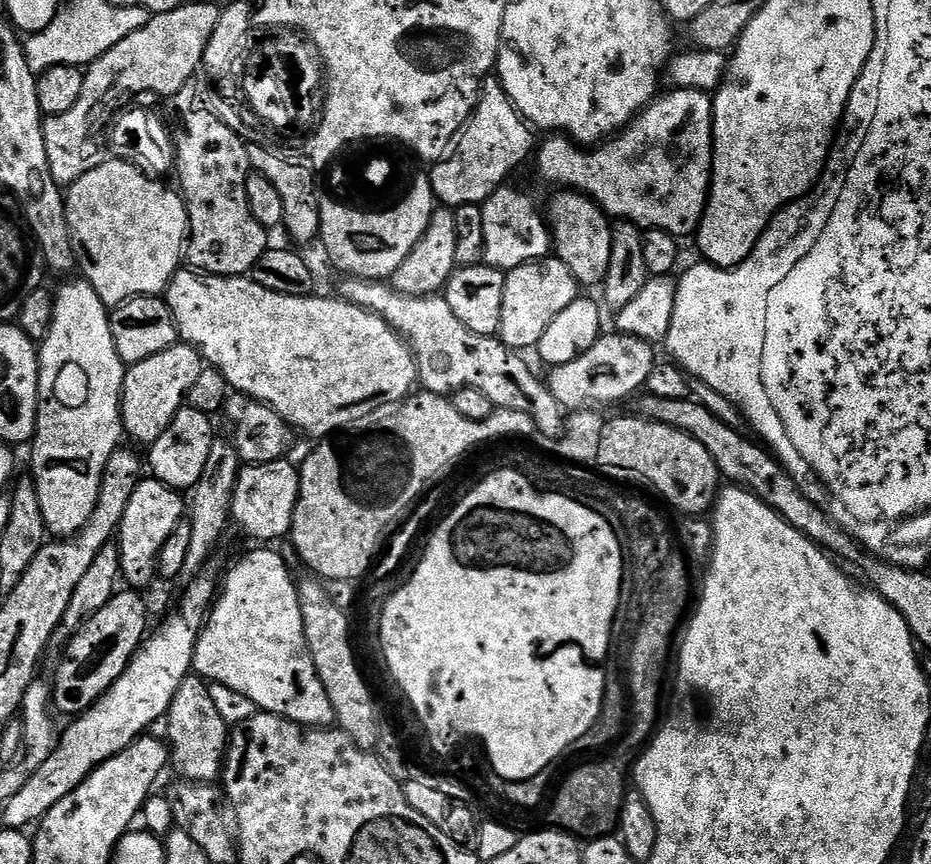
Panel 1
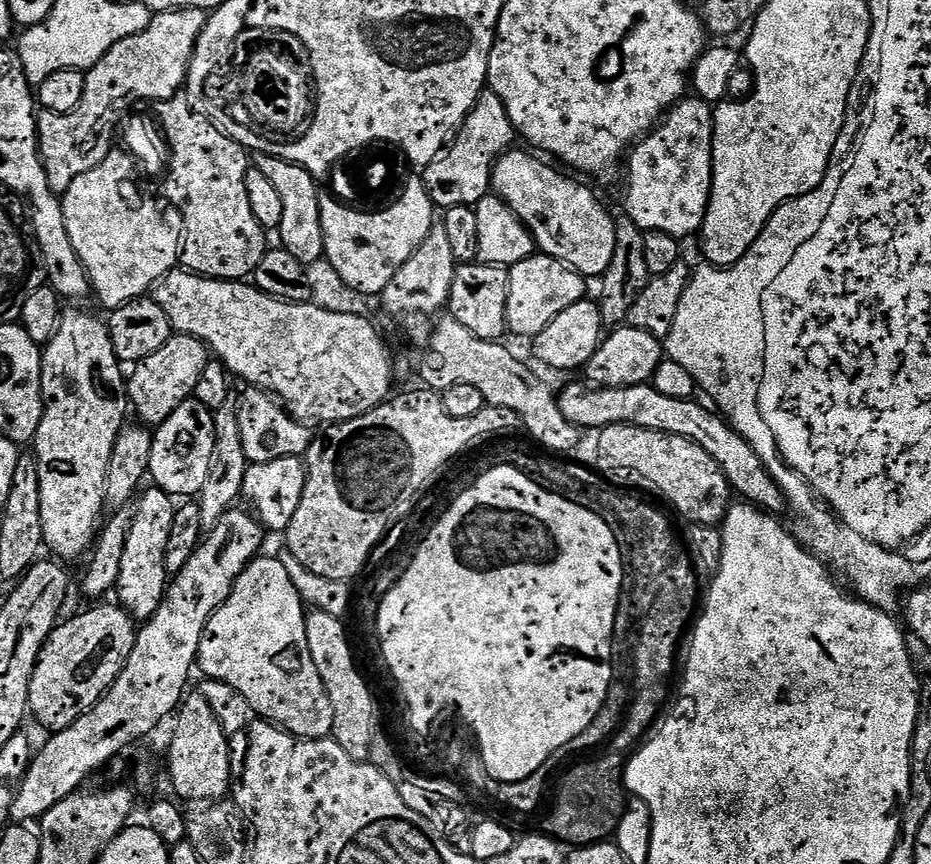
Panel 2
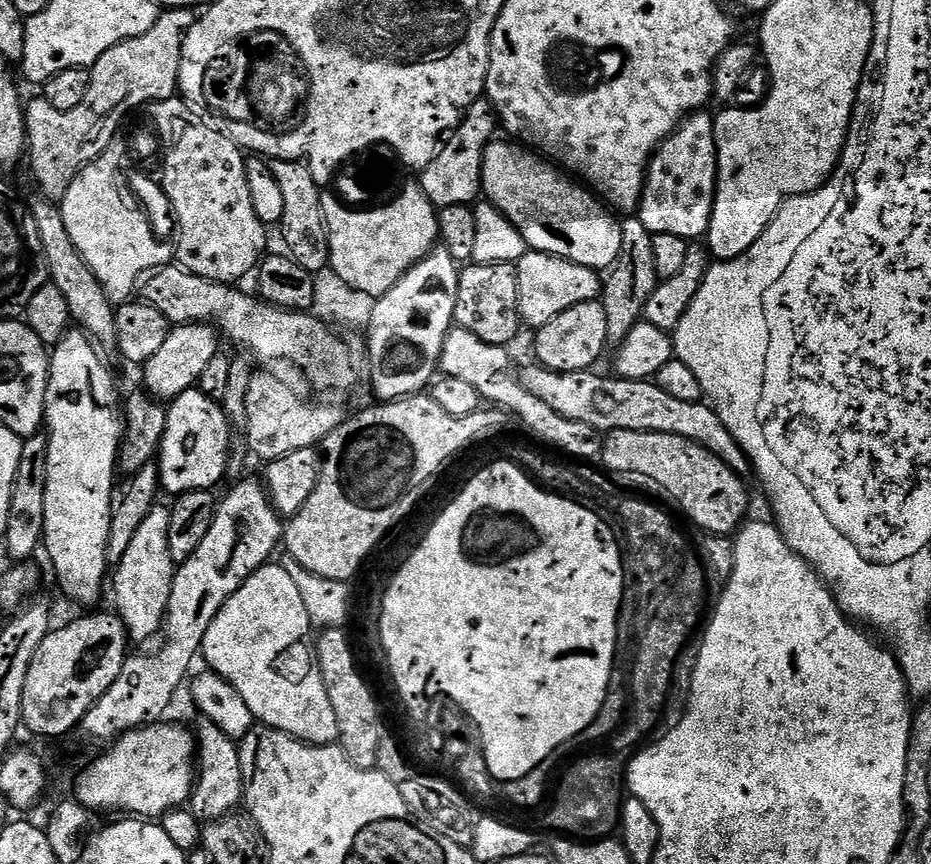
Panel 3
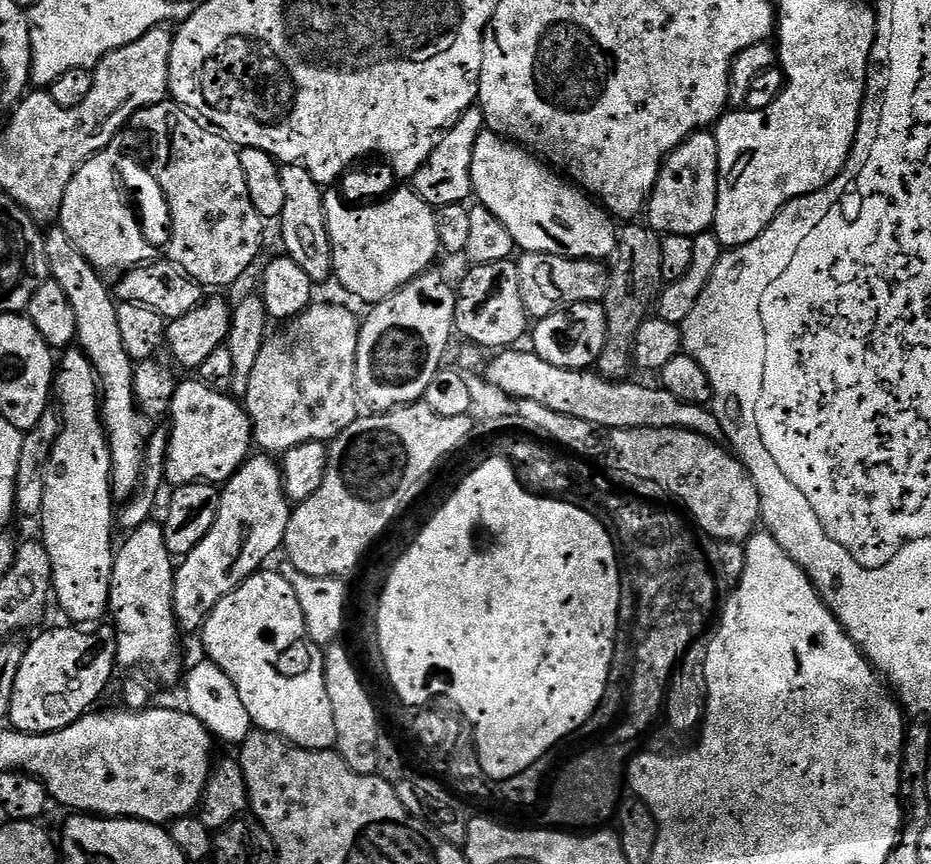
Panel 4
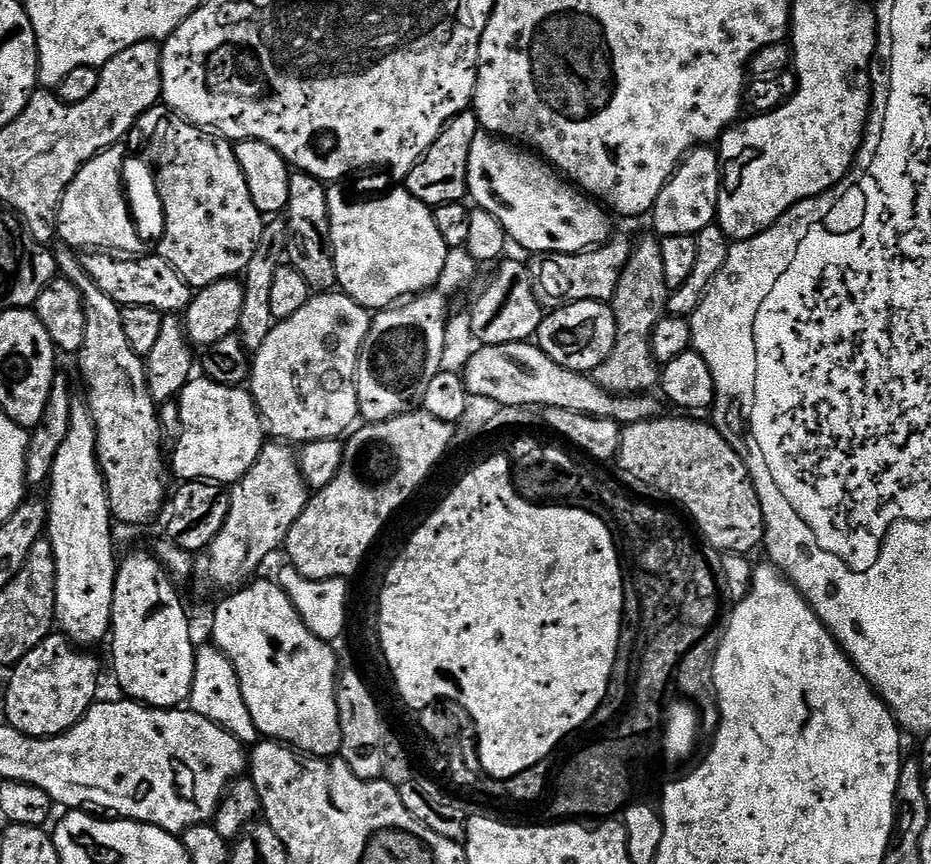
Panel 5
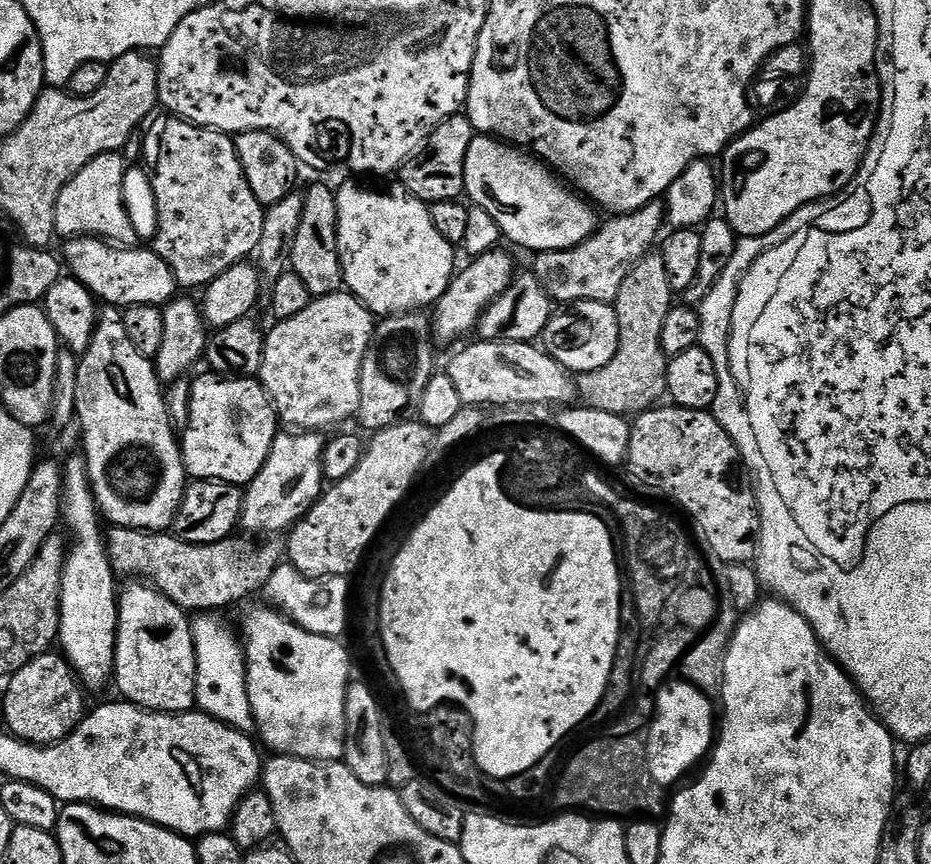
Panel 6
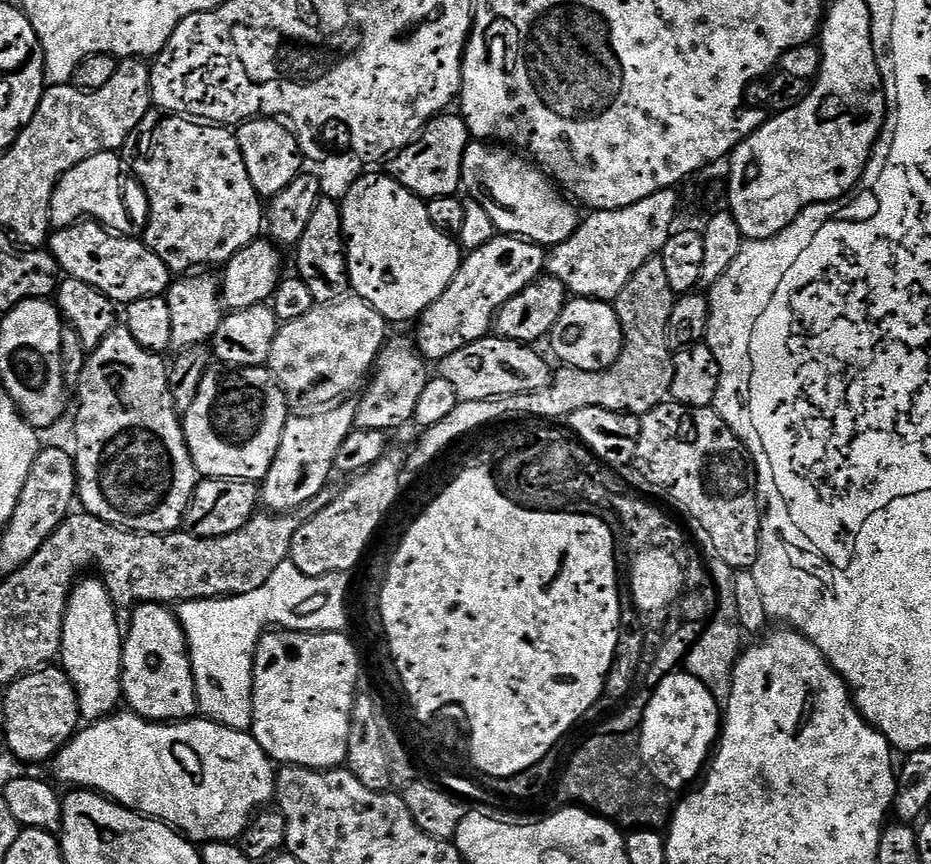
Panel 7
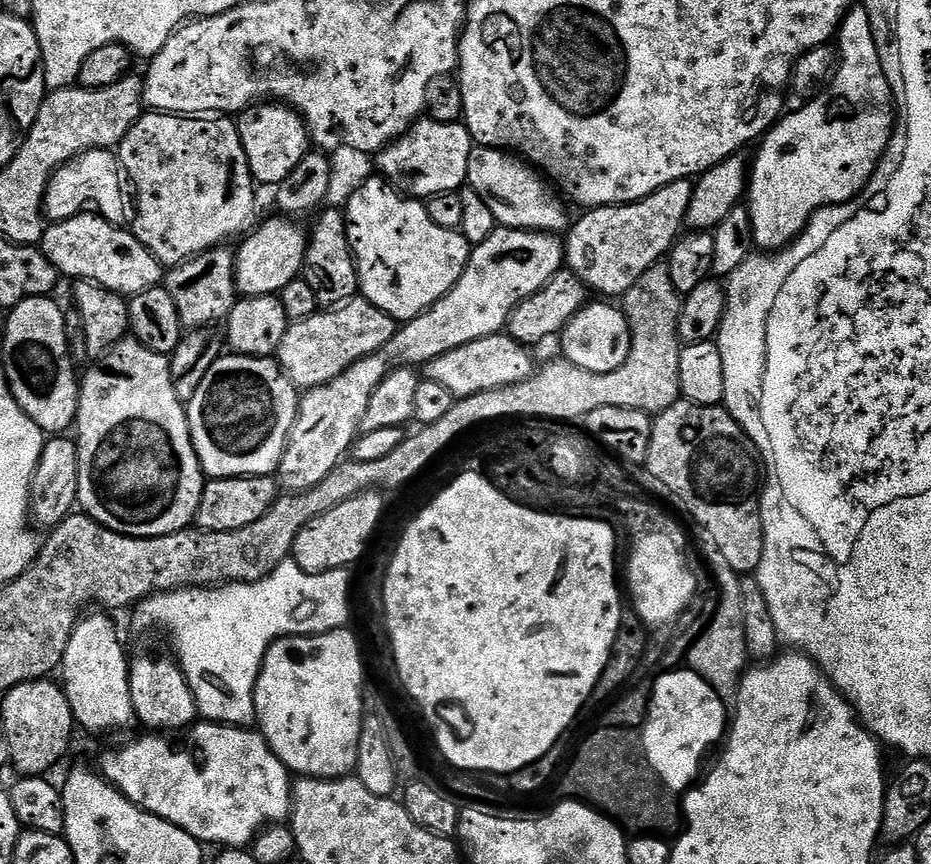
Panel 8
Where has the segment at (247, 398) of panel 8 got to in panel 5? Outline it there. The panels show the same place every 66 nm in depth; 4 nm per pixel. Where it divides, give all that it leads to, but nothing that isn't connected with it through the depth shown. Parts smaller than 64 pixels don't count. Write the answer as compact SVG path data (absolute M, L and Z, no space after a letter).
M193 378L181 390L178 403L181 410L182 438L178 439L177 448L170 454L171 475L173 472L180 482L213 480L215 484L225 486L231 486L242 479L246 470L254 466L258 454L264 449L266 443L264 419L260 417L251 391L244 386L219 384L207 378Z

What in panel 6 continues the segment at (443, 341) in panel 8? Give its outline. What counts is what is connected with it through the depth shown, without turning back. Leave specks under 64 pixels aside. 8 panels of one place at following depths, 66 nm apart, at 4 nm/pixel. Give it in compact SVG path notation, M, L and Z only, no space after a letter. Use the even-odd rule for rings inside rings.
M493 250L481 256L469 259L467 261L469 264L466 265L465 268L463 265L463 267L453 275L452 280L448 283L447 290L442 294L442 298L436 301L434 311L430 316L434 336L437 341L456 340L459 336L466 335L467 332L471 333L473 329L475 329L476 323L480 321L480 316L484 313L484 309L487 308L489 304L495 302L495 300L512 285L514 279L512 256L508 252L500 251L501 250ZM284 430L276 435L262 470L258 470L256 477L243 489L244 505L240 508L240 519L238 521L241 529L245 528L246 531L253 532L256 536L261 535L260 537L265 534L280 534L276 532L284 534L315 506L322 495L320 484L325 483L323 458L326 440L325 437L320 436L323 435L316 430L300 430L295 434Z

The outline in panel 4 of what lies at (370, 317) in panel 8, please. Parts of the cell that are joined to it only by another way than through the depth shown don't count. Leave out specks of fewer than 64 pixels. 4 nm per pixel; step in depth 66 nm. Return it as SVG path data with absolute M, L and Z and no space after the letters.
M313 303L304 315L296 317L289 327L293 328L285 336L273 335L265 339L258 363L250 374L250 386L246 386L246 394L242 397L252 423L255 447L261 453L283 454L315 440L331 442L357 420L356 355L362 320L352 312L351 307Z

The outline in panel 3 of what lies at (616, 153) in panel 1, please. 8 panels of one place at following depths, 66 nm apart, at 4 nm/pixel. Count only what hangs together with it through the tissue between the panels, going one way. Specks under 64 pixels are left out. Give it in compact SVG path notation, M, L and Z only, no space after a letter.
M707 111L693 112L679 128L666 137L652 153L644 193L640 195L638 219L653 236L678 234L683 240L696 242L707 233L716 197L715 119Z

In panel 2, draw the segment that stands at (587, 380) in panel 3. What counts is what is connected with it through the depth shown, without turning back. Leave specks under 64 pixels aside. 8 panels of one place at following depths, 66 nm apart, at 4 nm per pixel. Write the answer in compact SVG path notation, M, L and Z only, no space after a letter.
M591 383L568 384L564 389L559 389L558 399L562 414L582 430L599 430L606 426L618 426L619 424L633 424L642 430L654 430L665 432L671 436L681 436L706 450L714 462L728 476L728 482L732 491L741 501L755 504L757 508L777 517L783 517L783 512L789 511L788 497L778 482L772 479L772 473L768 472L746 438L738 434L732 425L717 414L707 403L699 404L699 399L683 400L682 398L670 398L667 394L658 394L651 383L635 384L634 386L614 386L613 388L601 388Z

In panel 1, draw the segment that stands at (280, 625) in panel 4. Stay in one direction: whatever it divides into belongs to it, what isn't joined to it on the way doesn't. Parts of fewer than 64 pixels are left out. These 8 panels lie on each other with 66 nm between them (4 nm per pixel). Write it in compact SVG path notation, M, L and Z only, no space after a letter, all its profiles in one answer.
M271 547L257 548L260 549L242 557L225 574L224 584L222 580L222 587L204 622L194 650L192 666L195 675L203 676L213 684L230 686L230 690L238 690L238 694L246 694L246 698L250 698L250 702L254 702L261 712L303 724L307 729L331 729L336 724L334 706L330 706L326 686L322 686L322 678L318 678L314 658L308 649L302 626L300 599L296 593L297 581L292 581L292 572L288 569L287 562L278 553L271 552L268 549Z

